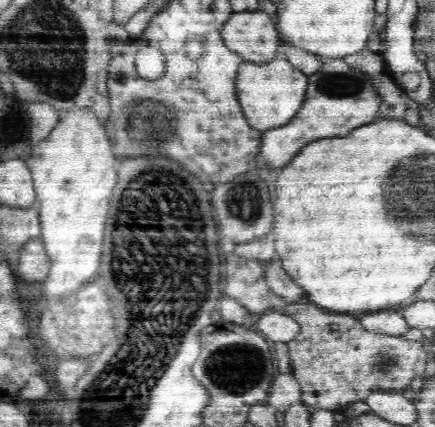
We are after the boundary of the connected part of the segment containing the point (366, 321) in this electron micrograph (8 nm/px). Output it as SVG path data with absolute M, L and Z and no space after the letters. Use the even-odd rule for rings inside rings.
M384 309L382 311L373 311L374 314L358 315L360 324L364 329L380 334L400 336L408 332L410 325L404 320L403 311L394 309Z

